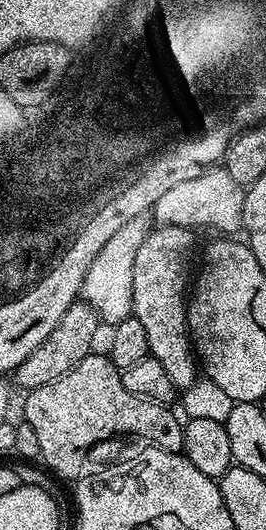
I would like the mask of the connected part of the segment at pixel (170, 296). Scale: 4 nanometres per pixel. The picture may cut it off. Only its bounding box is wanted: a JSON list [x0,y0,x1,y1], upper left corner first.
[131,224,197,390]

